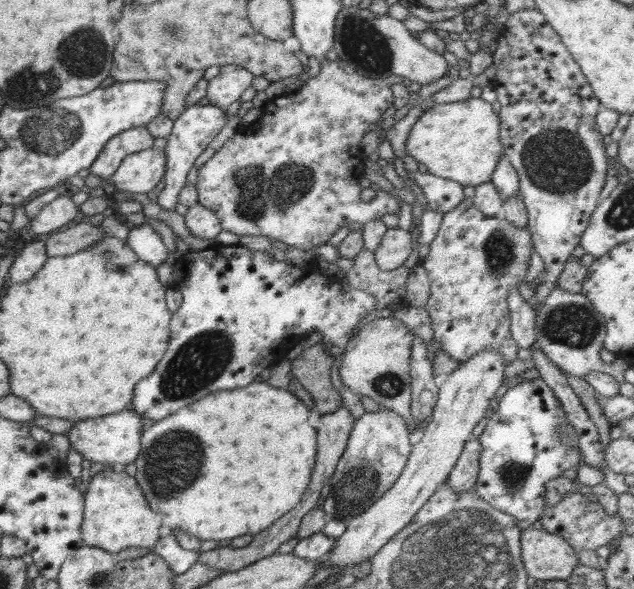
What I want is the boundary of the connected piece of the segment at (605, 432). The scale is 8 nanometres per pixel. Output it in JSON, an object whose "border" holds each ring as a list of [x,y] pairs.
{"border":[[[565,373],[565,375],[573,393],[580,399],[584,409],[586,409],[586,413],[588,413],[588,417],[594,422],[594,426],[596,426],[598,431],[598,440],[604,447],[608,446],[611,441],[610,429],[612,426],[603,414],[604,410],[594,387],[591,387],[584,378],[576,378],[569,375],[569,373]]]}

